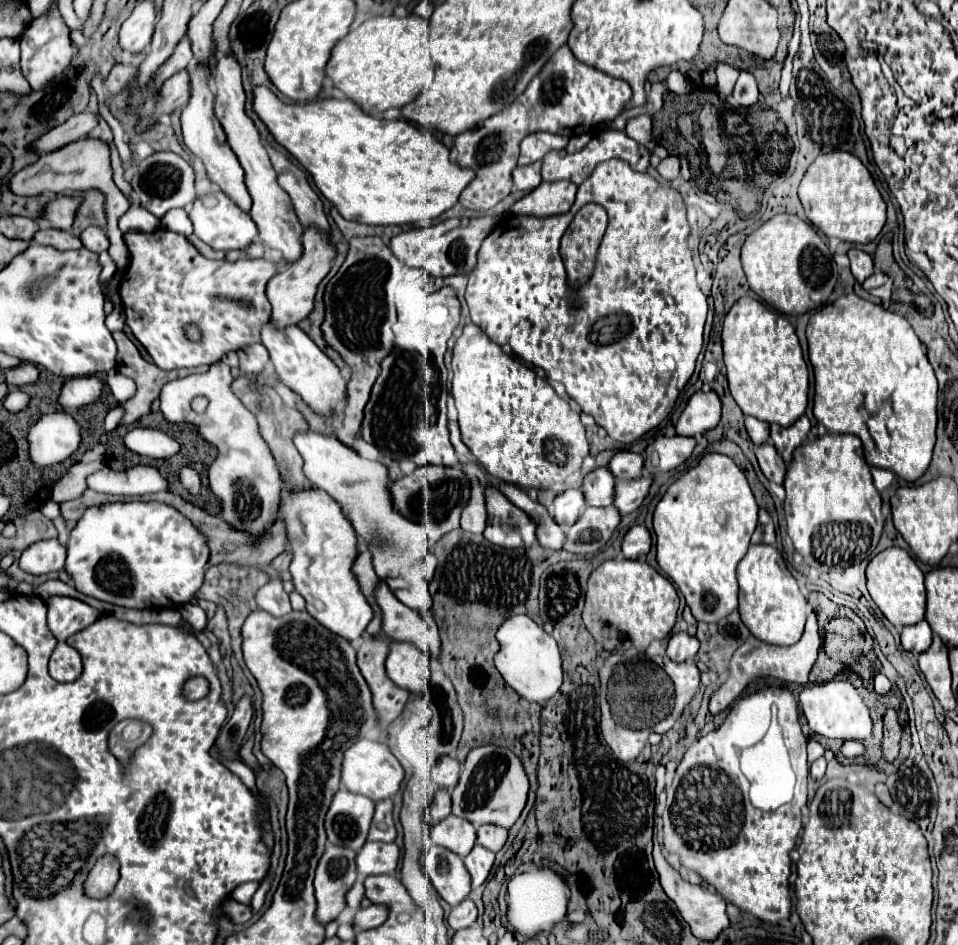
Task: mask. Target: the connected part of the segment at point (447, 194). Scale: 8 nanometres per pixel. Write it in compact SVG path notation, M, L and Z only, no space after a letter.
M254 89L254 111L266 123L274 139L286 147L300 165L312 175L320 193L338 209L338 213L364 225L406 225L418 221L432 221L458 203L460 193L474 179L472 169L462 169L450 161L450 151L430 131L420 129L408 121L376 119L364 113L350 99L316 99L312 103L288 105L282 103L270 89Z

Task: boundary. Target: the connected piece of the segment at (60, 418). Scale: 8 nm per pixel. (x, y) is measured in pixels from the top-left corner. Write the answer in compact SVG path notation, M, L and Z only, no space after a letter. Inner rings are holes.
M50 413L38 419L30 431L28 431L28 443L30 443L30 459L38 467L54 465L66 459L66 453L72 453L72 447L78 447L80 441L80 427L68 413Z

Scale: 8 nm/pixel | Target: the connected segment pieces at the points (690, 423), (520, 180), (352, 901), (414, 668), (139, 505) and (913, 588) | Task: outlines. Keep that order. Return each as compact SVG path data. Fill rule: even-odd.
M698 391L690 397L686 411L682 411L676 423L676 435L698 437L714 429L720 421L720 399L714 391Z
M540 161L528 165L528 167L516 167L514 169L514 185L520 191L532 191L540 183Z
M356 881L354 887L352 887L350 893L348 893L348 907L350 907L350 909L360 909L360 903L362 903L364 897L366 897L366 895L364 895L362 881Z
M392 641L386 657L386 673L398 685L412 693L430 693L428 655L408 641Z
M158 501L106 503L88 507L72 529L66 573L80 593L118 607L180 607L196 597L208 561L206 535L174 507Z
M888 547L878 553L866 569L866 587L870 591L872 601L884 613L884 617L896 627L902 629L906 625L914 625L924 619L926 607L926 589L924 589L924 573L916 565L916 561L908 555L908 551L900 547Z

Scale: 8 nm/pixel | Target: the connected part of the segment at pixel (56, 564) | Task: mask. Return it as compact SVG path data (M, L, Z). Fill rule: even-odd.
M46 539L30 545L22 553L20 567L28 573L42 575L64 569L64 559L66 559L66 549L58 543L58 539Z

